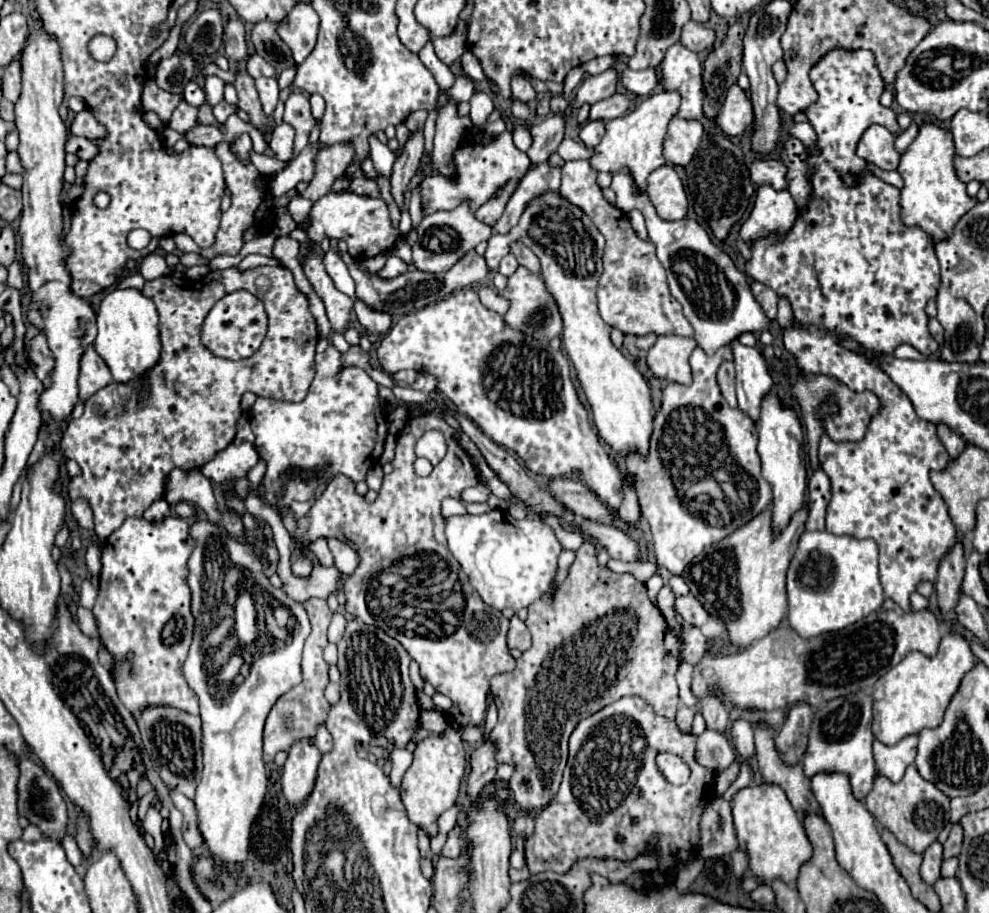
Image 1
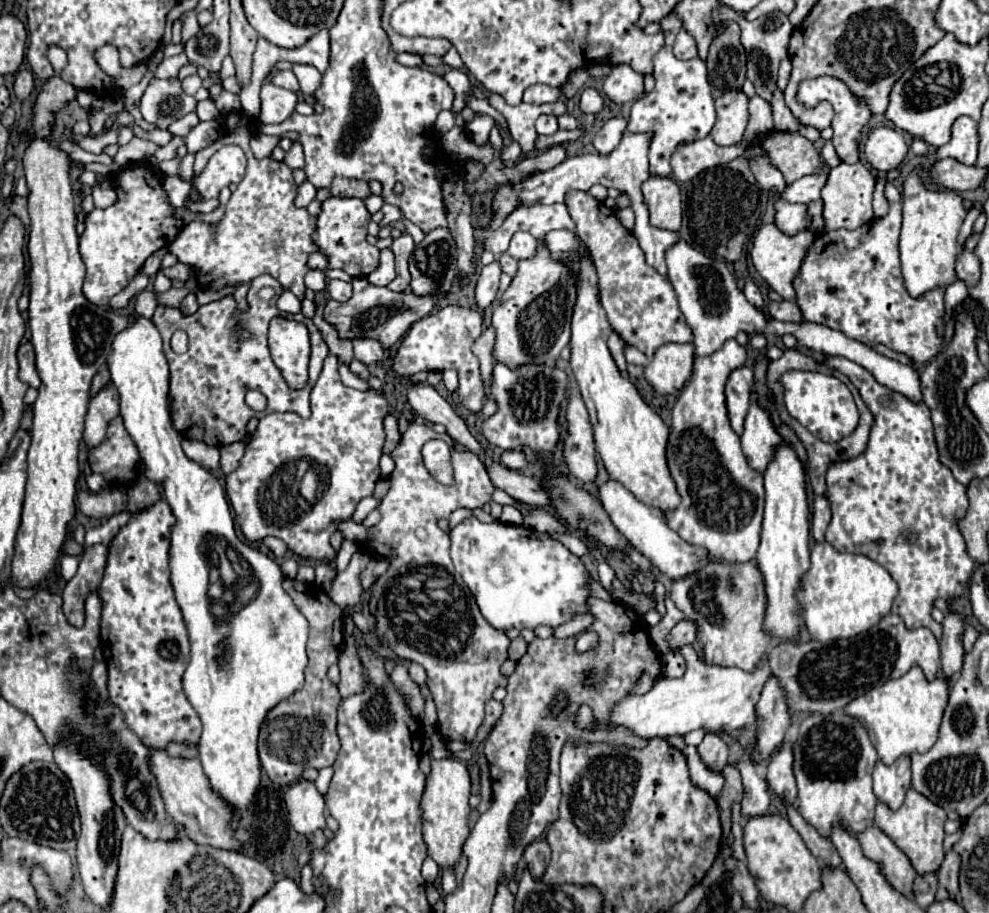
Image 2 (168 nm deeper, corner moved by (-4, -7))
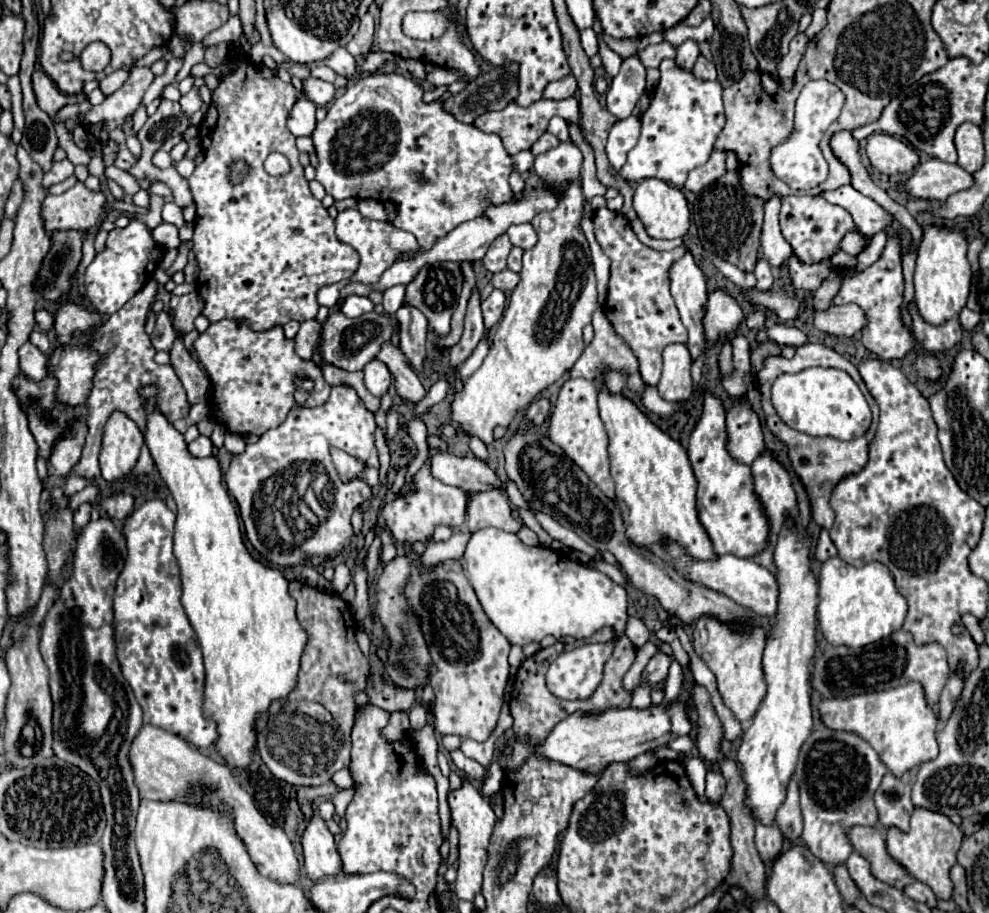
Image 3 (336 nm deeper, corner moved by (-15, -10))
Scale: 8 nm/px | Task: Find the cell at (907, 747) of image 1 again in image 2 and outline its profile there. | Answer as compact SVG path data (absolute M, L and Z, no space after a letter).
M909 756L897 758L893 764L877 760L873 770L873 792L889 808L897 810L903 804L905 792L911 788L911 760Z

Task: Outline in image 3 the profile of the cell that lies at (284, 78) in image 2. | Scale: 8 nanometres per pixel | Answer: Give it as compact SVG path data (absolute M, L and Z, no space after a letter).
M310 77L304 87L306 87L306 97L316 105L328 105L336 97L336 87L322 79Z

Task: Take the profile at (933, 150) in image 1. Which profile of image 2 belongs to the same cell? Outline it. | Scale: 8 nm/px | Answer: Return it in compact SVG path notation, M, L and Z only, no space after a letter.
M913 168L903 182L903 228L899 240L901 268L911 296L921 296L937 286L955 282L955 258L959 254L959 230L965 220L963 198L953 190L929 190L921 178L921 168Z

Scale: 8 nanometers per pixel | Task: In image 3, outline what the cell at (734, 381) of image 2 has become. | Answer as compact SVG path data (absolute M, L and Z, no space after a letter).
M736 401L728 407L726 417L726 447L732 459L738 463L750 465L754 459L758 459L764 451L764 437L760 429L760 421L756 413L750 409L750 403Z

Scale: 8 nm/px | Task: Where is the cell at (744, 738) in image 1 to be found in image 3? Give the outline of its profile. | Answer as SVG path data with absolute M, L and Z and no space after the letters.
M756 823L756 849L768 869L774 863L774 859L780 855L782 847L784 847L784 841L776 825L760 827L760 823Z

